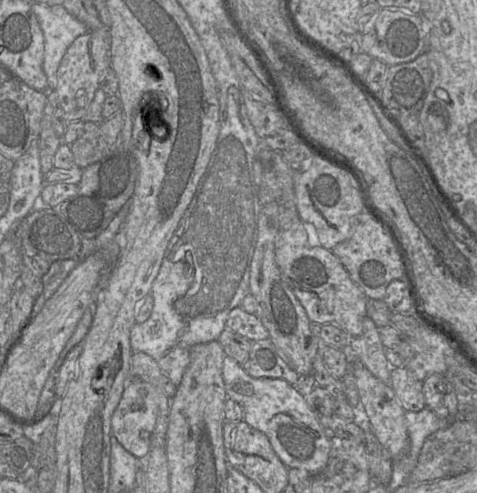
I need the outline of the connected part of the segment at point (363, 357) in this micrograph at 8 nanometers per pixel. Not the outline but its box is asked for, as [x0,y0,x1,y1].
[350,316,391,384]

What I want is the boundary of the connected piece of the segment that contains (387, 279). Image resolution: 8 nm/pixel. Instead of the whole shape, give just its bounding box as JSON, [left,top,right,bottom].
[332,211,403,300]

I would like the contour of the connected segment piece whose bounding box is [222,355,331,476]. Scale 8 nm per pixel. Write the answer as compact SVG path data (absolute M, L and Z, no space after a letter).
M226 355L223 359L222 377L227 397L238 403L243 410L243 420L267 436L274 452L288 469L301 469L314 476L326 467L331 447L330 434L321 426L304 397L294 386L282 379L253 378L240 364Z

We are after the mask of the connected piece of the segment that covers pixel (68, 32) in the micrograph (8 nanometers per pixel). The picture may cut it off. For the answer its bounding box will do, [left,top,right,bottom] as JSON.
[32,2,88,89]

